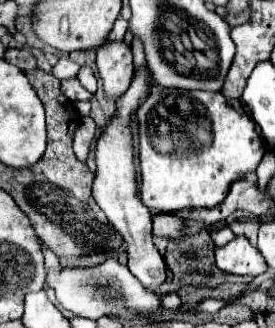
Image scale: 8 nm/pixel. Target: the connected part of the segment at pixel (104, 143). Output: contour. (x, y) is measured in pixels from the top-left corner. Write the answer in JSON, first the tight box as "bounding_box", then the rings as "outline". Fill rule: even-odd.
{"bounding_box":[93,66,165,288],"outline":[[[147,66],[135,70],[135,76],[131,80],[131,86],[127,92],[117,98],[115,102],[115,114],[109,118],[109,122],[103,126],[97,146],[95,146],[95,180],[93,180],[93,200],[97,206],[105,212],[107,220],[113,224],[113,228],[123,236],[127,244],[127,256],[129,256],[129,270],[133,276],[145,286],[145,288],[159,288],[165,282],[165,260],[157,252],[151,240],[151,210],[143,206],[137,190],[137,178],[135,178],[135,164],[133,164],[133,136],[131,136],[131,120],[139,108],[139,104],[149,96],[149,86],[153,84],[151,70]]]}

